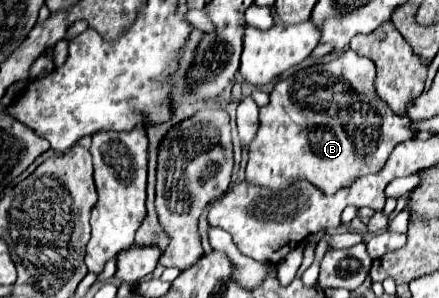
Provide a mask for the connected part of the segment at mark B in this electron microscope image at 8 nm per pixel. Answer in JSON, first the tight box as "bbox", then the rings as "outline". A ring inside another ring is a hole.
{"bbox":[246,49,418,195],"outline":[[[348,49],[328,63],[316,63],[280,79],[270,93],[270,103],[260,109],[260,127],[250,143],[250,159],[246,165],[248,183],[276,191],[288,187],[288,183],[296,183],[296,179],[308,179],[320,191],[332,195],[340,187],[348,187],[356,177],[378,173],[386,165],[392,149],[398,143],[414,139],[418,131],[410,129],[412,123],[406,115],[394,113],[376,95],[374,77],[374,63]]]}

